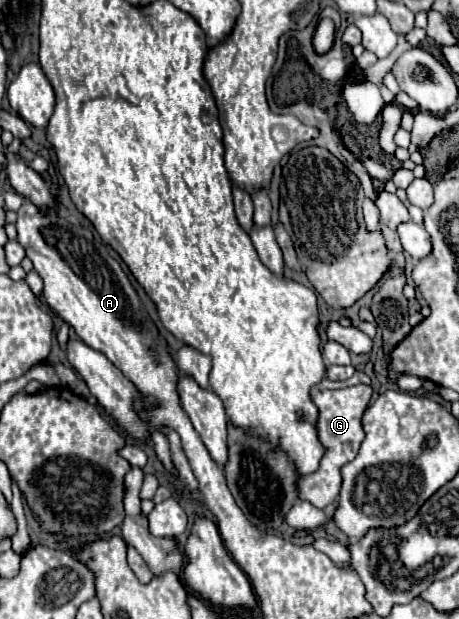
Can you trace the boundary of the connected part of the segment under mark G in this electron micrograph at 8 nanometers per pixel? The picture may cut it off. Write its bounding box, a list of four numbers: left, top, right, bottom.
[296,385,372,509]

